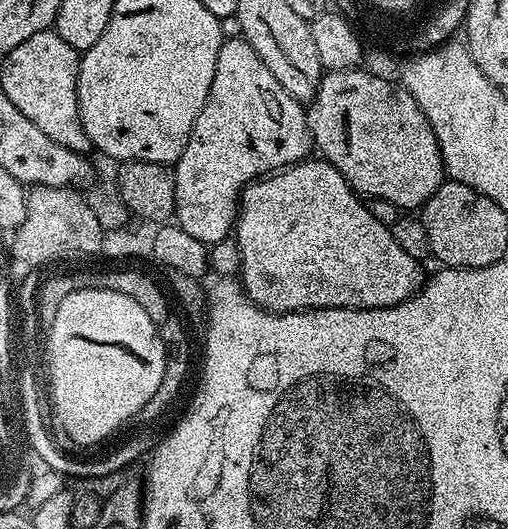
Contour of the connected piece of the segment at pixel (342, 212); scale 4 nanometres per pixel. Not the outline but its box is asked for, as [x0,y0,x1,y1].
[232,157,424,313]

